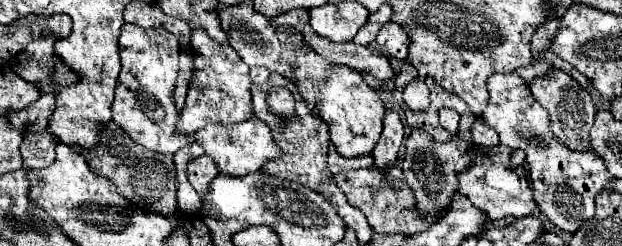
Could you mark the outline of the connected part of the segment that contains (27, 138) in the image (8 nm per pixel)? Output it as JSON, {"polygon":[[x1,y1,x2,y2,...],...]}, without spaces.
{"polygon":[[38,131,32,135,24,135,20,153,24,159,24,169,42,169,52,165,54,161,56,141,48,131]]}

